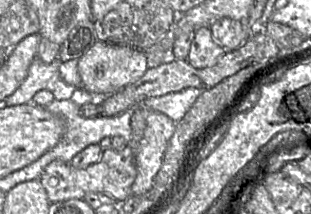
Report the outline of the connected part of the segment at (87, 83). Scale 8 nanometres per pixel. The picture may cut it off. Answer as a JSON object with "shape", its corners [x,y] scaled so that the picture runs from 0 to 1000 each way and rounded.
{"shape":[[[318,187],[251,280],[264,407],[305,439],[363,439],[437,383],[466,346],[473,322],[476,280],[463,234],[405,210],[367,210]]]}

